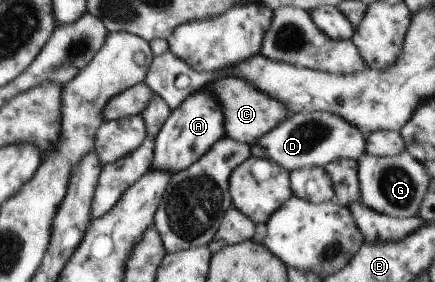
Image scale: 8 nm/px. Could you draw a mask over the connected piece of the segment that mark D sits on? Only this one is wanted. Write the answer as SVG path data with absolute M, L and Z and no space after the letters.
M328 112L289 114L258 141L250 145L254 157L279 164L287 172L302 168L324 167L337 159L359 160L365 153L367 136L340 116Z

